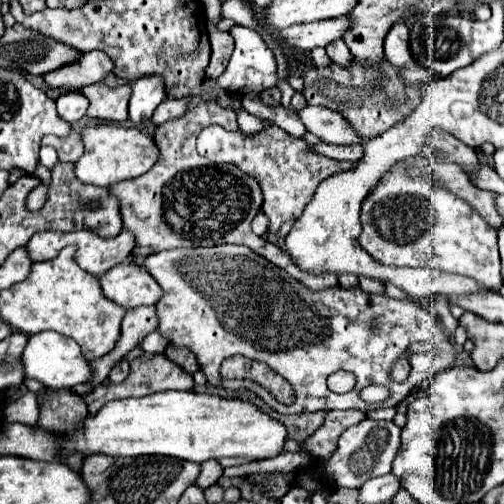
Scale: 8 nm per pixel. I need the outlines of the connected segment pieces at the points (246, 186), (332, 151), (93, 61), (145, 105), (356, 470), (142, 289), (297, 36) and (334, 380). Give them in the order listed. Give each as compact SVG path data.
M205 101L197 107L191 107L185 115L171 119L155 129L155 141L161 151L159 163L145 175L115 183L111 187L111 191L119 197L121 203L123 225L125 229L133 231L137 245L149 245L153 247L153 251L161 251L167 247L237 243L247 245L261 257L285 269L297 281L305 283L307 287L313 287L313 291L339 285L337 275L311 275L303 271L279 245L269 243L267 239L251 231L251 221L263 205L261 187L251 175L243 173L237 167L207 167L205 159L195 149L197 135L207 125L223 125L225 129L241 131L237 125L237 111L233 107L221 107L217 101Z
M317 143L311 145L311 151L337 159L337 161L359 161L363 157L363 145L329 145L329 143Z
M89 51L83 55L83 59L79 59L79 63L71 63L67 67L61 67L59 71L47 73L45 81L53 89L67 85L79 91L85 85L103 81L109 73L113 73L113 61L109 59L109 55L99 53L99 51Z
M149 75L133 81L129 101L129 119L135 125L141 125L151 119L157 105L165 99L165 79L161 75Z
M365 419L353 427L349 427L341 439L339 447L333 453L333 457L319 469L319 473L325 473L337 487L355 487L359 489L365 481L387 475L391 471L391 463L399 449L399 433L401 429L393 421L373 421Z
M133 259L113 267L101 275L99 281L105 295L127 309L139 305L155 305L163 297L161 285L147 273L143 265L137 265Z
M343 15L343 17L335 17L335 19L291 25L287 29L281 29L279 37L291 47L311 51L315 47L325 47L327 43L341 39L349 29L351 29L351 19L347 15Z
M339 371L339 373L328 377L327 385L332 392L343 394L351 391L351 387L355 385L355 377L353 377L353 375L347 375L347 373L343 373L343 371Z

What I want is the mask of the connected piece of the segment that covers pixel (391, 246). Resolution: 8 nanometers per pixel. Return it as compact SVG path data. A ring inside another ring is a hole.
M409 163L391 169L361 209L363 233L359 245L381 265L425 267L433 271L473 277L497 291L503 285L497 229L493 229L467 201L447 191L441 181L413 175Z

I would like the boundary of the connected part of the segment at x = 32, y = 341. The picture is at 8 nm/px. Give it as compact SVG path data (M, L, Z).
M47 331L47 333L39 333L39 335L29 337L29 343L23 351L23 365L25 365L27 377L33 377L33 379L41 381L45 387L53 387L53 389L87 383L93 375L93 371L91 371L93 367L83 357L81 347L73 339L67 339L55 331Z

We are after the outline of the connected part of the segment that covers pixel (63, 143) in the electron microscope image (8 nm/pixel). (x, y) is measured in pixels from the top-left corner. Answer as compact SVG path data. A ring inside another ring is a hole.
M77 129L65 139L59 139L55 135L47 135L47 137L43 137L43 145L55 147L57 155L59 155L59 161L75 163L83 155L83 141L81 141L81 135L79 135Z

